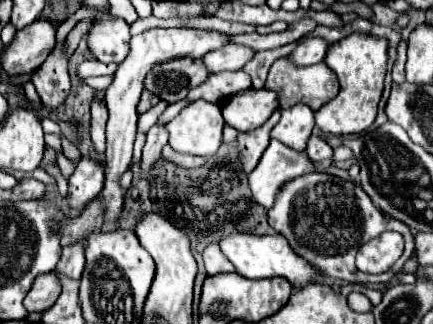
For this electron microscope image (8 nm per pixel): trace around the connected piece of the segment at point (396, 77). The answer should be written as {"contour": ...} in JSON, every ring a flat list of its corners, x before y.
{"contour":[[401,42,397,48,397,62,393,66,393,82,395,84,405,82,405,50,407,50,407,42]]}

